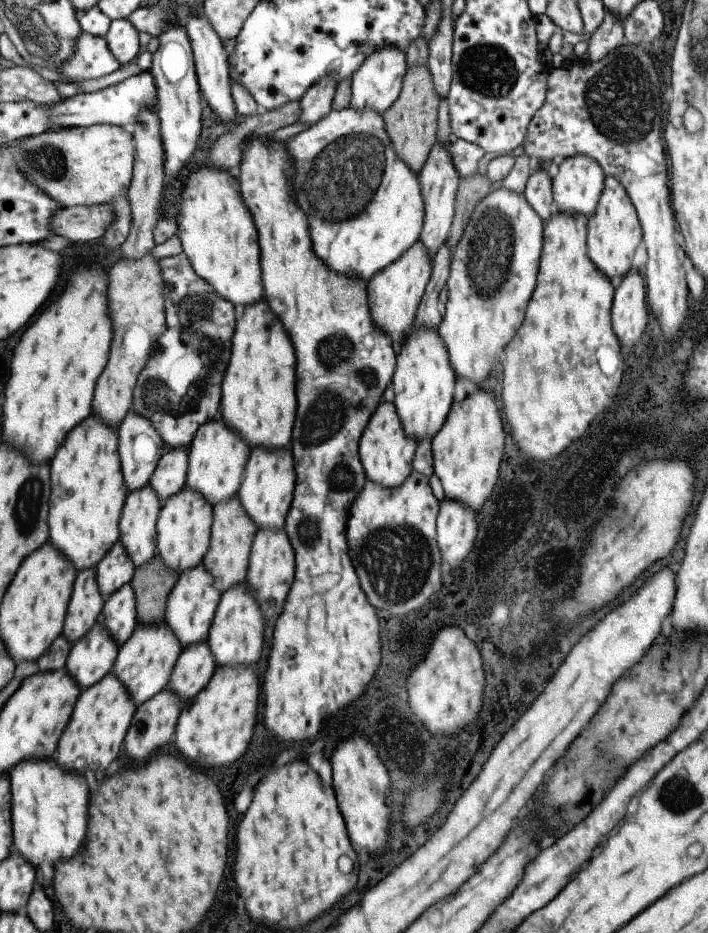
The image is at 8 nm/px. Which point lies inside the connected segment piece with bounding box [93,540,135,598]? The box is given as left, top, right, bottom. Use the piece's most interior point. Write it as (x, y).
(115, 568)

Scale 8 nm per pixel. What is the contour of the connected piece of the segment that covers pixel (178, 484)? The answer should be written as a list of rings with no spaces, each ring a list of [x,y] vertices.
[[[175,447],[166,449],[159,457],[148,484],[161,503],[185,486],[187,455],[187,448]]]

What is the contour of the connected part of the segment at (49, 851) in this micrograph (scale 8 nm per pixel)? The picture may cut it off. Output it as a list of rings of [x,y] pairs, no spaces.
[[[27,760],[9,772],[11,781],[11,816],[15,816],[15,848],[34,866],[46,860],[53,866],[58,860],[73,856],[85,836],[87,786],[83,776],[63,772],[53,760]]]

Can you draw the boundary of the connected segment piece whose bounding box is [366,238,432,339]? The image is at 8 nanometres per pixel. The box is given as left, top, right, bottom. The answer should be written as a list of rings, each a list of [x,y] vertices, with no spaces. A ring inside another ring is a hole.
[[[418,238],[398,259],[367,280],[366,297],[370,319],[378,331],[383,331],[394,339],[411,328],[417,305],[429,282],[431,261],[428,250]]]

